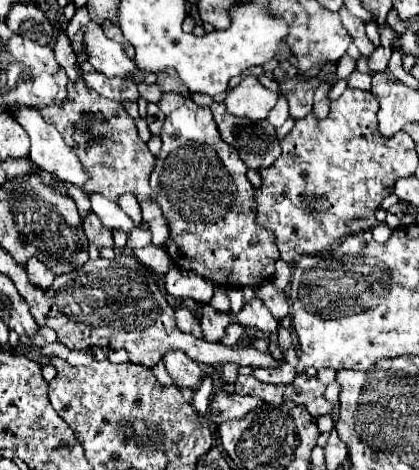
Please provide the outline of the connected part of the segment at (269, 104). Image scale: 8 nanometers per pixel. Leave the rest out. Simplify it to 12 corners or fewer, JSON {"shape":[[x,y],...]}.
{"shape":[[245,76],[225,106],[235,116],[267,118],[279,92]]}

